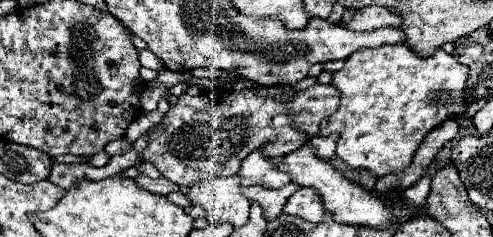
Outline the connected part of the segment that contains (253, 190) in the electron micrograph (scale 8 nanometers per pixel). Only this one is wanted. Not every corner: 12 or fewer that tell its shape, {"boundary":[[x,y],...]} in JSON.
{"boundary":[[296,183],[282,189],[242,187],[242,195],[262,207],[264,219],[276,219]]}

